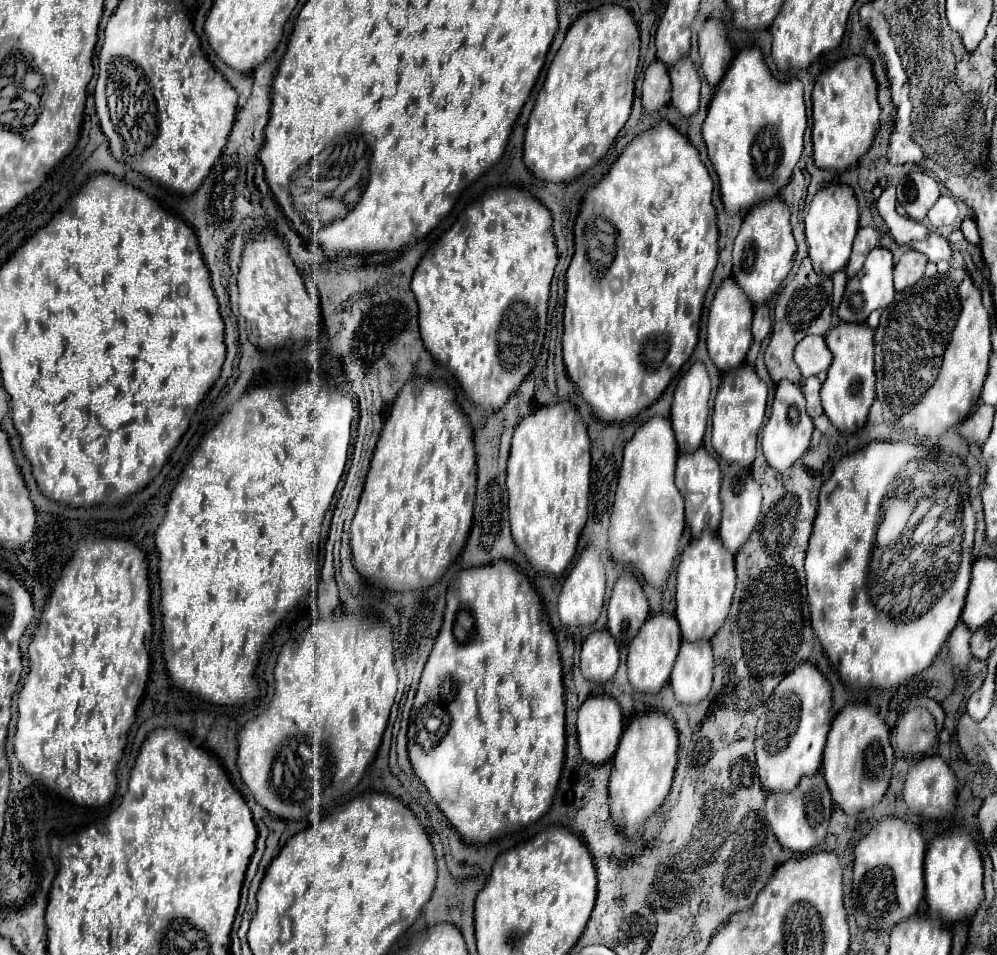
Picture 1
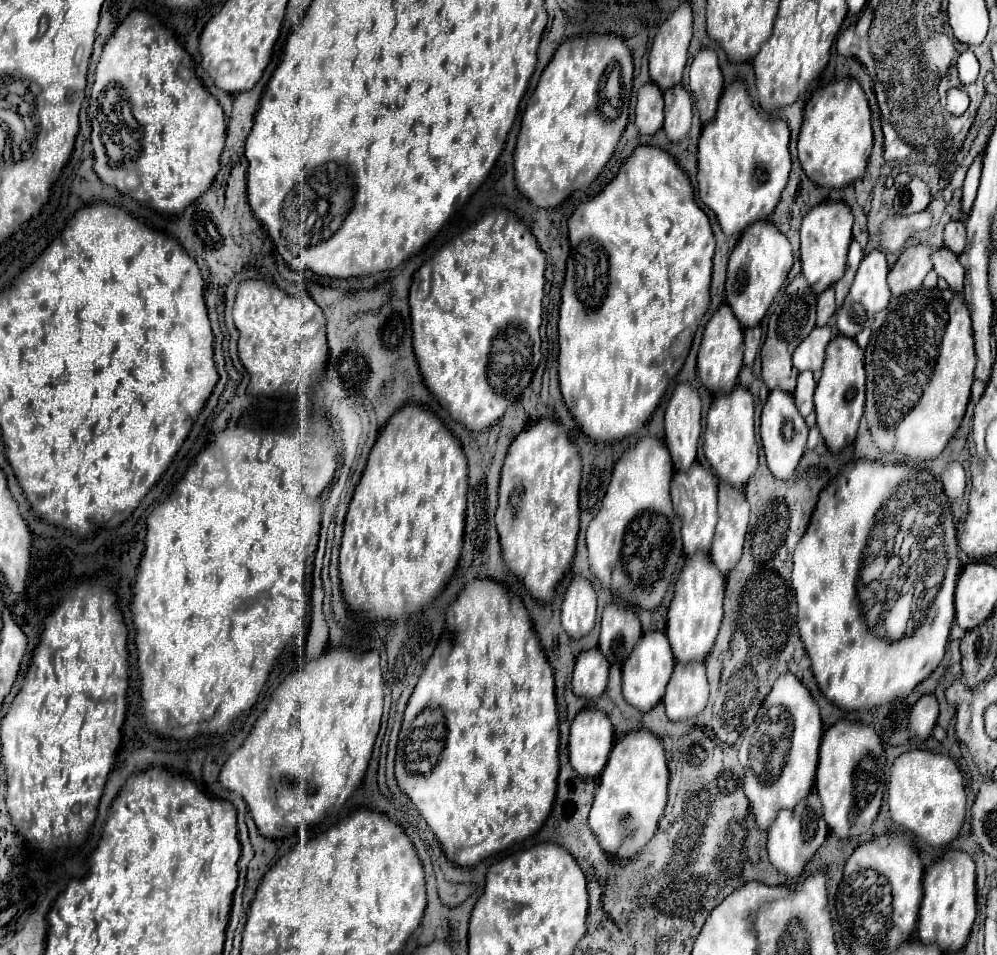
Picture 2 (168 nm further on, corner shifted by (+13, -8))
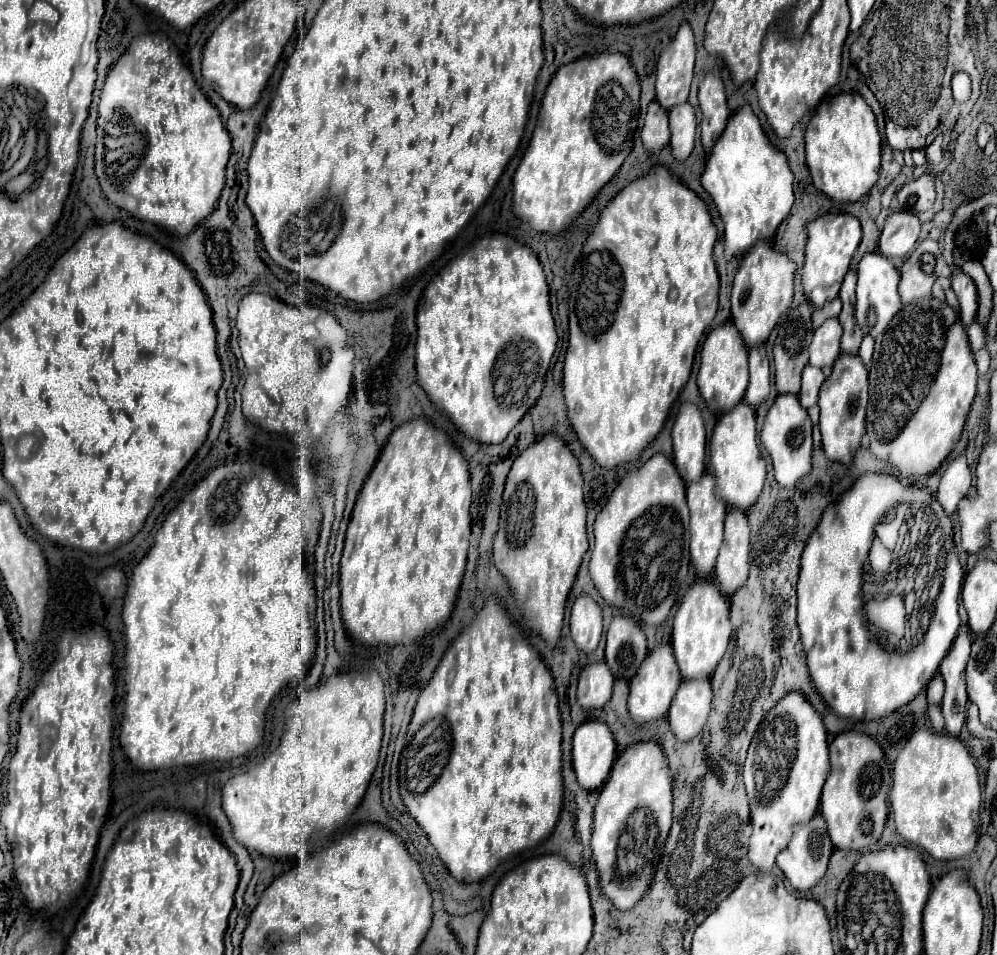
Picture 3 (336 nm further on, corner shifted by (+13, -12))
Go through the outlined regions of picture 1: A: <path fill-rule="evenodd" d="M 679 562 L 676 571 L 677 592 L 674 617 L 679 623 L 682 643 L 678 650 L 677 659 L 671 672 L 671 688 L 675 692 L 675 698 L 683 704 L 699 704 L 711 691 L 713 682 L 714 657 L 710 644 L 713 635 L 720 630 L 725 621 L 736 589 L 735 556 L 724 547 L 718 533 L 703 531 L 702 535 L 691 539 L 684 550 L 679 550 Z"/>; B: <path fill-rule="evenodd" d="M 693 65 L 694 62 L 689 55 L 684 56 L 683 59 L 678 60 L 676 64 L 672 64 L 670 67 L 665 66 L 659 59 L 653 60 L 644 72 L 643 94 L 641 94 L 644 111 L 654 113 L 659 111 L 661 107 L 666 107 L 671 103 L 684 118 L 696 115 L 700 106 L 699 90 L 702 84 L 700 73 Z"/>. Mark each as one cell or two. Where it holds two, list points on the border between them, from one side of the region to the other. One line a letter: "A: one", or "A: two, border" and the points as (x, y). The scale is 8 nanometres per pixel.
A: two, border (682, 639), (688, 641), (707, 639), (709, 641)
B: two, border (668, 67), (667, 74), (671, 87), (670, 102)

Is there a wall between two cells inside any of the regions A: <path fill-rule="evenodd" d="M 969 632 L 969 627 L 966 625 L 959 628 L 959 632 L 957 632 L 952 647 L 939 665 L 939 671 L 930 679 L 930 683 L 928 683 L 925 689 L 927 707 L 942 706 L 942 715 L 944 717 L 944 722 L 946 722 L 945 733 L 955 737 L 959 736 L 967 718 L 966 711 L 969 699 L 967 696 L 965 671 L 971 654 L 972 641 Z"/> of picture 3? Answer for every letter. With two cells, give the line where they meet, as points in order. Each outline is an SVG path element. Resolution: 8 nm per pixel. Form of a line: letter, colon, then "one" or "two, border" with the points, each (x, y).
A: two, border (938, 672), (944, 687), (941, 704)

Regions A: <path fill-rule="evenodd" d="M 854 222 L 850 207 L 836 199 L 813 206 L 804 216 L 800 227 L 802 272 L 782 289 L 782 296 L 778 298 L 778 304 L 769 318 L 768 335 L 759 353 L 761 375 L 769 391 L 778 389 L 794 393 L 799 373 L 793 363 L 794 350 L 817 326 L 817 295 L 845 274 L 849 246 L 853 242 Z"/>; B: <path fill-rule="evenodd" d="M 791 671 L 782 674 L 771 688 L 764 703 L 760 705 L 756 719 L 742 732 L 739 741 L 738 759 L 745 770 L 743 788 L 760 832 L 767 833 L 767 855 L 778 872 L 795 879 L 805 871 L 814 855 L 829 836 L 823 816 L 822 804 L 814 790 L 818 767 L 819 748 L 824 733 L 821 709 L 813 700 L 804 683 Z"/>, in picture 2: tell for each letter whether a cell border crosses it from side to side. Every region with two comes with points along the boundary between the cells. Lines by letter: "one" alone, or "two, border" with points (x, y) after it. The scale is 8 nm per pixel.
A: two, border (801, 273), (807, 285), (817, 294)
B: two, border (813, 789), (793, 808), (784, 808), (775, 817), (767, 832)

